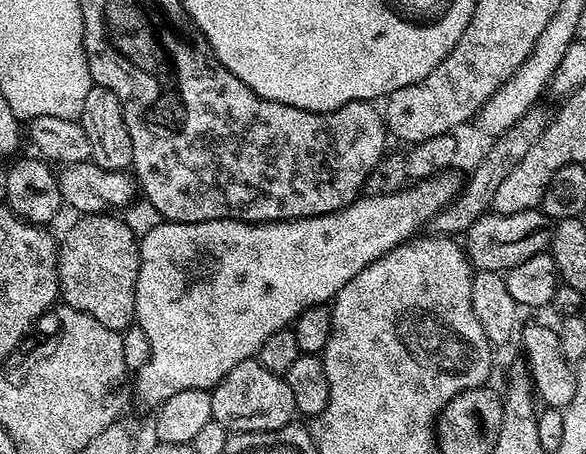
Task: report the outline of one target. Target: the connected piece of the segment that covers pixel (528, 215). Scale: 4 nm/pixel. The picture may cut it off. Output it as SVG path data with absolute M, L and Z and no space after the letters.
M538 208L513 214L489 212L470 226L462 244L473 269L505 273L530 260L530 256L545 253L552 244L553 225L553 219L548 218Z

